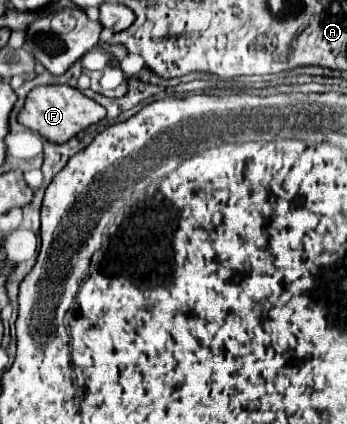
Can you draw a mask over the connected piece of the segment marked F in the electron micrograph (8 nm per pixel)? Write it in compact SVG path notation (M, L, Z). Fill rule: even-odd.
M40 85L28 93L26 103L18 113L18 123L40 133L44 139L52 143L64 143L76 137L82 129L102 121L104 117L106 117L104 107L82 95L78 89L70 85Z

